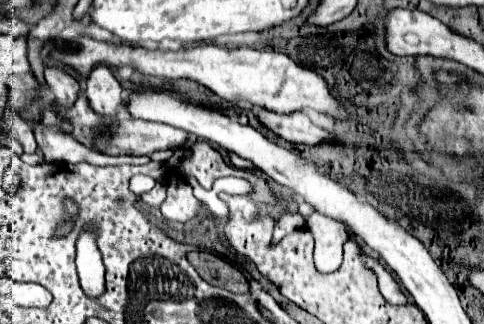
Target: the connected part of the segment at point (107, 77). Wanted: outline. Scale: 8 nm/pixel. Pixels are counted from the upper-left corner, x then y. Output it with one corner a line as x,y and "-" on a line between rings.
96,66
86,78
84,90
94,112
114,118
118,108
122,106
122,86
116,80
114,72
106,66

